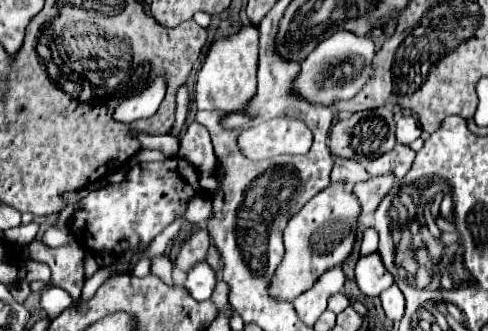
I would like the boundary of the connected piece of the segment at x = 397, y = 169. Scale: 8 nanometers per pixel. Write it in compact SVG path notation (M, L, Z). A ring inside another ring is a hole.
M397 143L389 153L383 153L381 157L373 159L367 165L367 173L369 175L393 173L397 179L403 179L413 165L413 157L415 157L415 151L411 147L405 147L405 145Z

